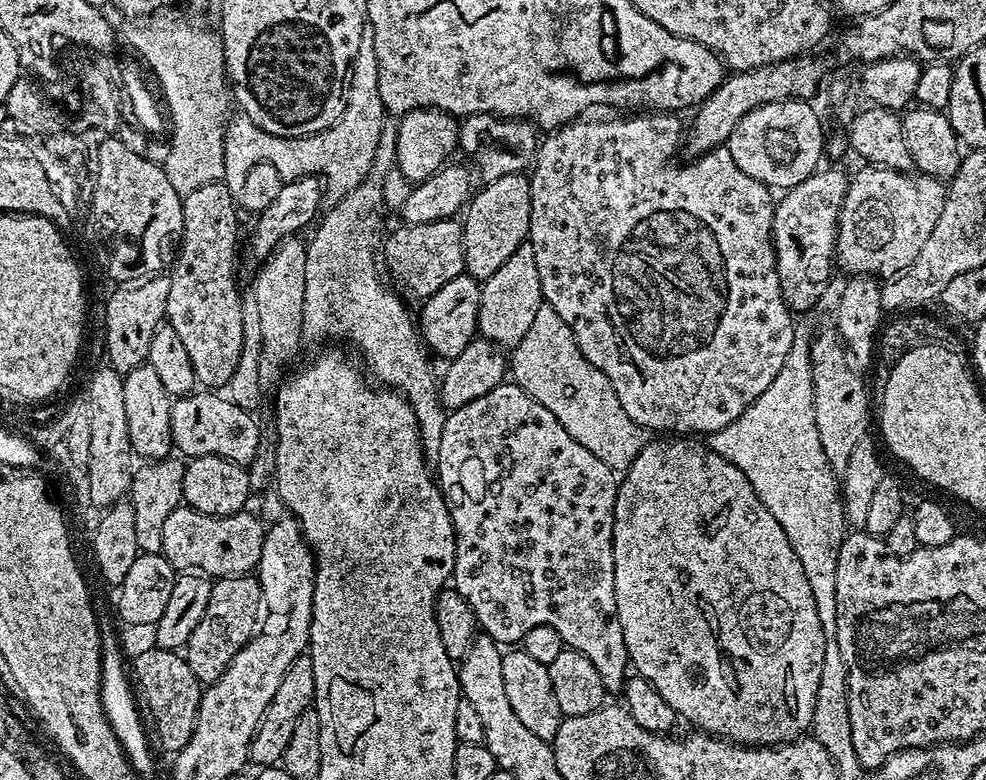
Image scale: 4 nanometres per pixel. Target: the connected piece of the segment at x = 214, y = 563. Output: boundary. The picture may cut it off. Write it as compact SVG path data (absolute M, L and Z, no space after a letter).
M181 506L172 511L170 518L166 518L166 526L162 526L162 546L160 547L160 552L169 562L171 562L173 568L177 570L195 570L197 572L204 573L204 575L209 578L219 578L222 576L243 576L251 573L253 569L259 565L260 555L262 554L262 546L264 545L265 531L265 525L262 523L259 515L252 513L251 516L251 514L248 513L248 510L235 512L232 516L207 516L201 512L196 512L193 508Z

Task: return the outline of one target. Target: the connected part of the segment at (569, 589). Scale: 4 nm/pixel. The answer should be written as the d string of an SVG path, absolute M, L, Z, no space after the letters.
M515 382L500 383L489 393L474 398L461 408L451 409L447 413L438 463L440 463L441 476L439 479L443 487L445 489L460 487L464 491L461 496L449 495L447 497L448 510L452 516L456 534L454 587L468 600L479 627L497 644L512 646L515 645L512 644L515 640L516 643L523 641L524 636L530 630L534 630L534 626L543 624L550 626L558 630L558 634L571 651L580 652L586 658L590 658L590 662L594 662L604 683L605 693L623 693L625 681L630 675L630 661L626 642L622 638L622 626L618 622L616 595L614 594L614 542L612 539L616 525L616 494L618 491L618 476L614 469L606 462L602 462L602 458L598 458L583 440L575 440L566 430L566 426L562 426L562 422L558 422L558 418L554 418L554 414L550 414L546 406L542 406L542 402L535 400L525 388L521 388Z

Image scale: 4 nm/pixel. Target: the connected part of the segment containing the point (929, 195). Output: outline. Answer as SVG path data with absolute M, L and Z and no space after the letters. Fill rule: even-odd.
M864 166L856 177L851 177L846 197L847 206L840 210L834 255L835 263L840 263L839 271L873 278L895 278L905 272L914 258L918 258L922 246L926 246L926 238L930 238L930 234L940 223L945 199L945 185L937 177ZM851 207L856 216L862 215L864 207L868 207L873 218L880 220L880 236L855 236L852 233Z

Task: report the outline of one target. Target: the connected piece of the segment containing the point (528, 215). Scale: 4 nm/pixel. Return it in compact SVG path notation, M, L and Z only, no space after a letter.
M527 175L503 176L483 187L469 199L462 223L464 267L469 276L481 282L489 280L520 249L532 226L532 185Z

